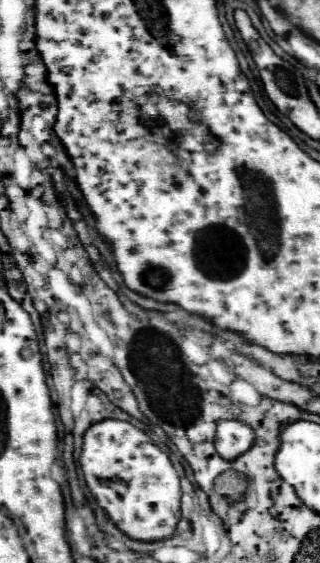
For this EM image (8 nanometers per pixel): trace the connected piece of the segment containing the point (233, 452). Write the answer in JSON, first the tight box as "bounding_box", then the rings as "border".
{"bounding_box":[215,420,255,462],"border":[[[219,420],[215,434],[217,454],[231,462],[255,444],[255,432],[241,420]]]}

